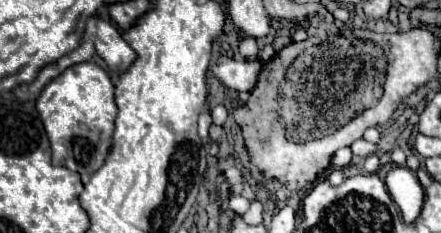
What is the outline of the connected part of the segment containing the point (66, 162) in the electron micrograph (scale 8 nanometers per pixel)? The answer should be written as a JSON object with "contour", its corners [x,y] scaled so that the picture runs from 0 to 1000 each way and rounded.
{"contour":[[[184,266],[120,335],[84,421],[84,481],[107,558],[120,695],[179,747],[211,747],[238,687],[252,627],[265,455],[256,429],[256,352],[215,266]]]}

